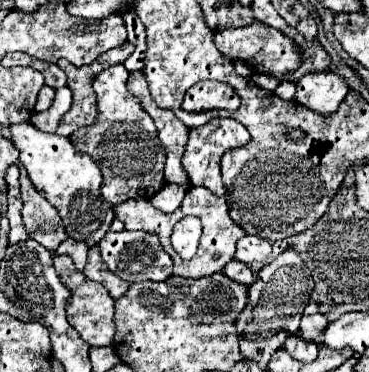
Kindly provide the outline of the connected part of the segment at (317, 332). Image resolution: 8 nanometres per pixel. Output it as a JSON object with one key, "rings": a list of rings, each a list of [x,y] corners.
{"rings":[[[310,303],[310,307],[312,307],[312,313],[304,313],[302,315],[300,333],[302,333],[302,337],[310,337],[310,341],[312,341],[312,339],[316,339],[316,337],[322,335],[322,331],[328,325],[328,319],[326,319],[324,313],[320,313],[320,309],[318,309],[316,303]]]}

